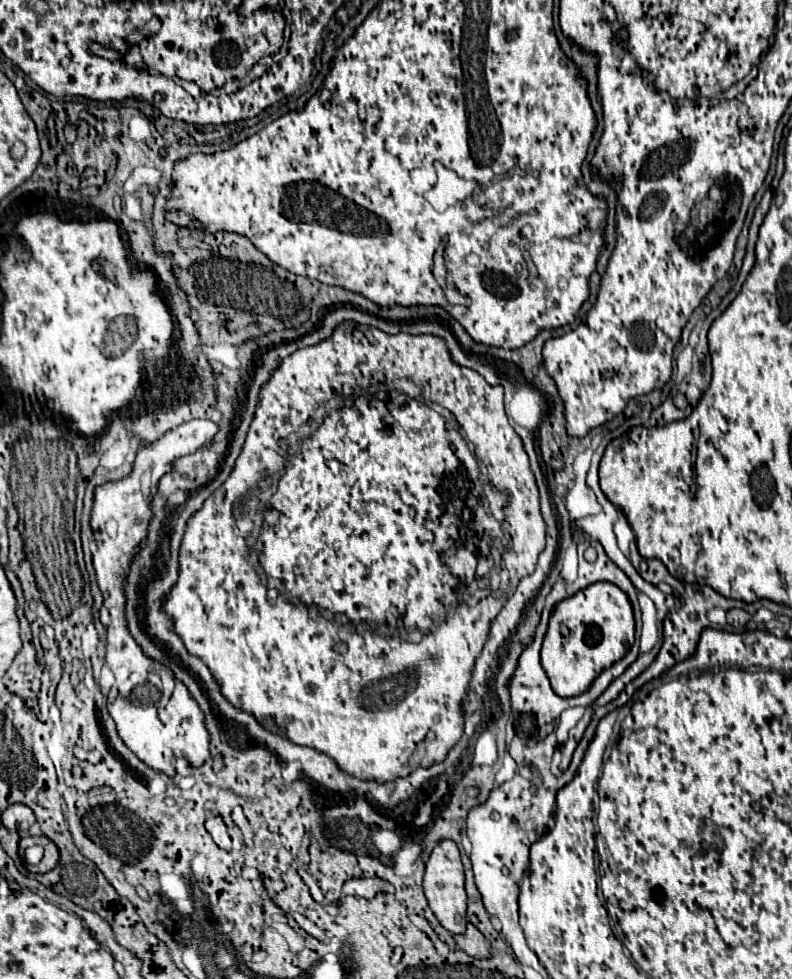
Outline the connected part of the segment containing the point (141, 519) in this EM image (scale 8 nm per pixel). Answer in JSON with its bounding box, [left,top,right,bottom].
[91,419,217,777]

